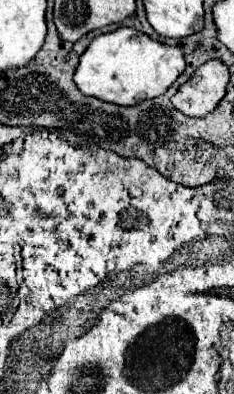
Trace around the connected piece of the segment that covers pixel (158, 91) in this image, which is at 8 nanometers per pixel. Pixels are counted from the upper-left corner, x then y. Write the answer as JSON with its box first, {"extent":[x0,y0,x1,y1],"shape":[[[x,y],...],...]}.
{"extent":[75,26,185,106],"shape":[[[121,26],[91,40],[87,50],[79,58],[75,84],[85,96],[93,96],[117,106],[135,106],[147,98],[165,94],[183,70],[185,58],[181,54],[181,48],[159,44],[135,28]]]}

